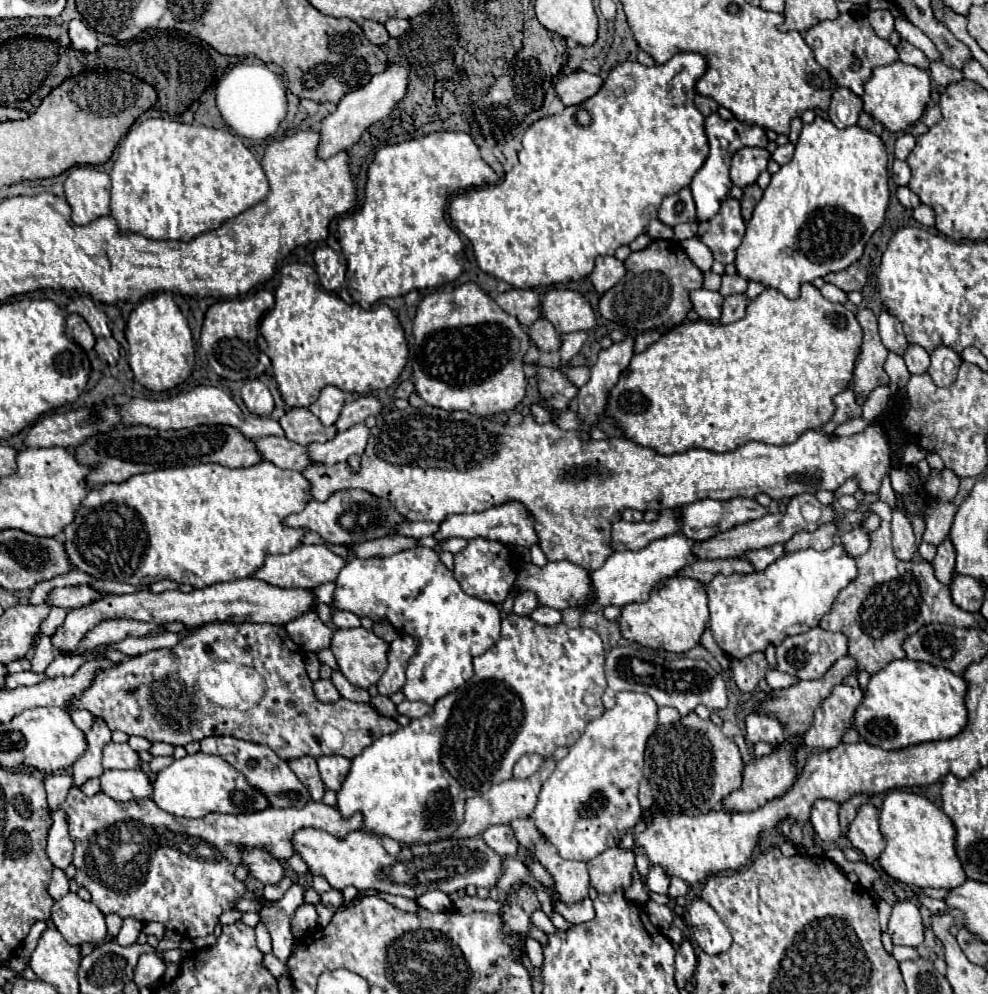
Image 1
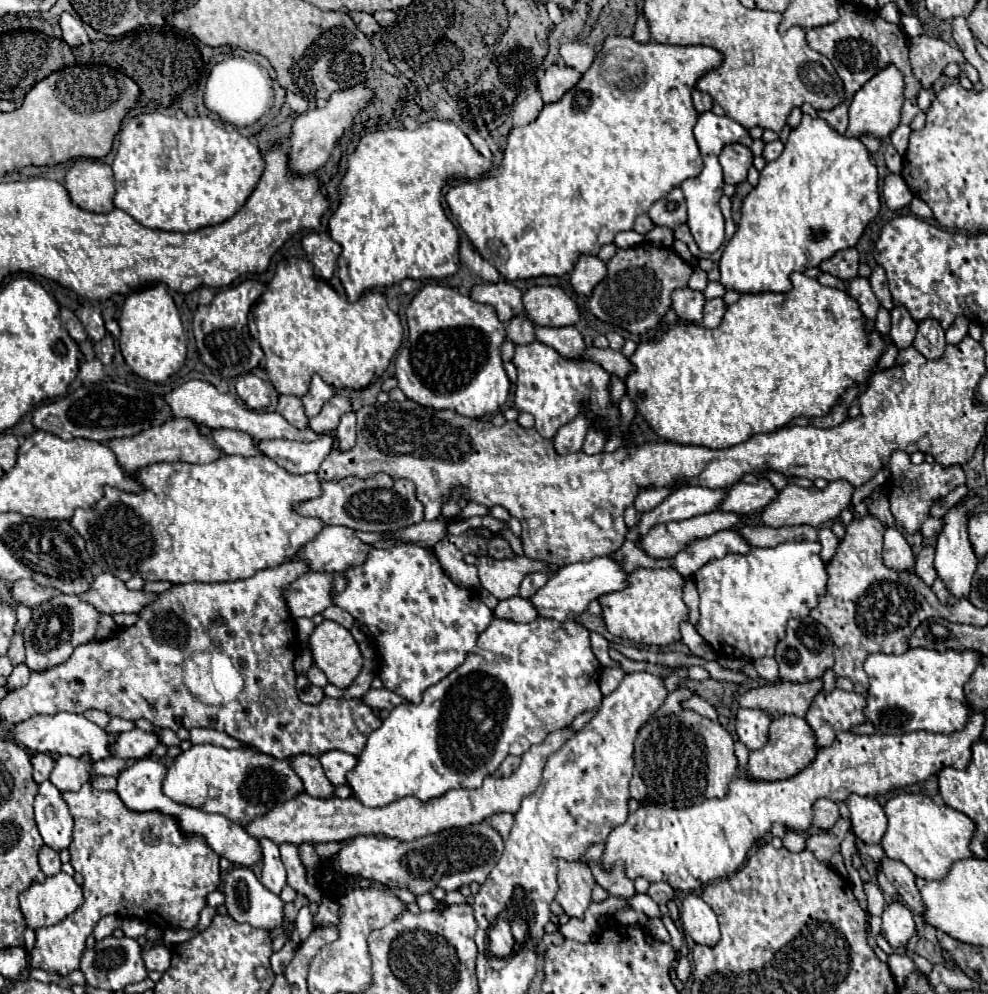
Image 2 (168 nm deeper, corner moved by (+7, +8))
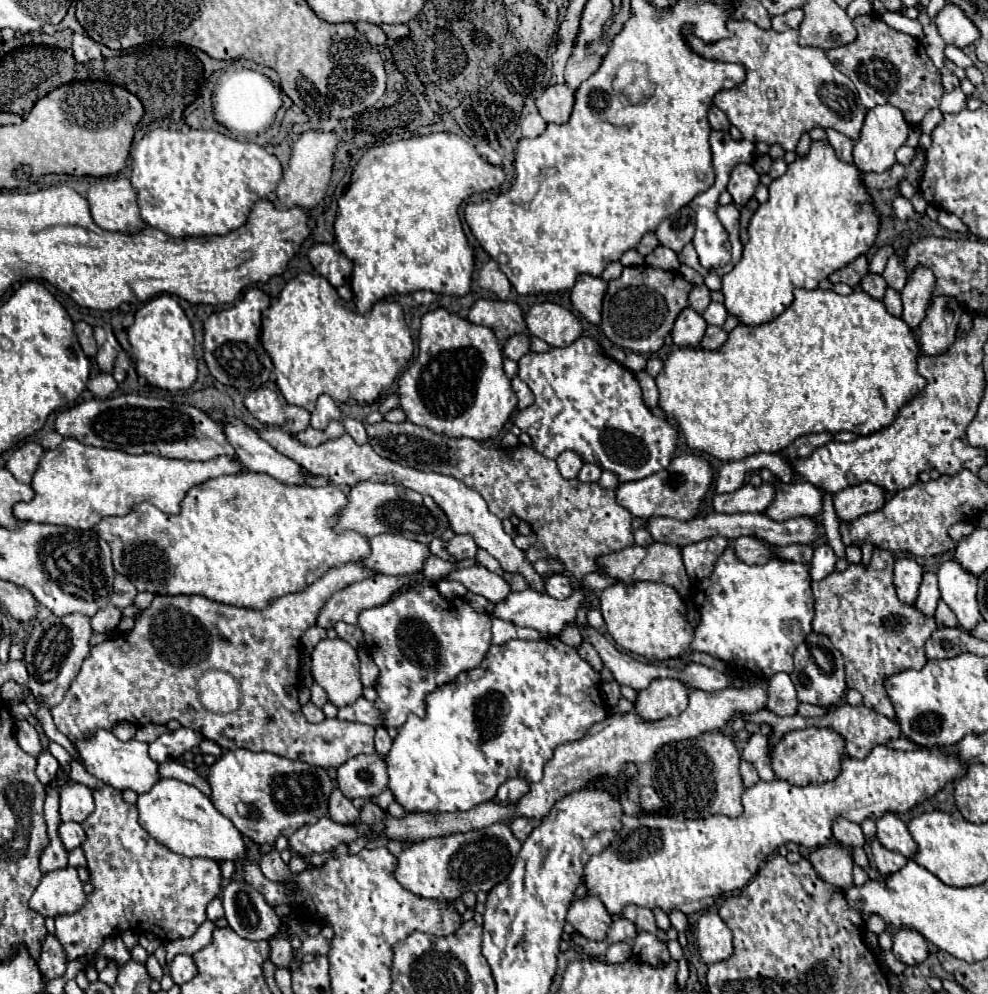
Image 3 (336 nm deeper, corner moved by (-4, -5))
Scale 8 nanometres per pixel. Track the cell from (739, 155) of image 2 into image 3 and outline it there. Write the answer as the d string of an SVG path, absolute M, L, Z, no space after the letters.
M743 163L737 165L733 169L731 179L729 179L729 185L727 185L727 191L733 197L733 205L743 207L753 197L757 185L759 185L757 171L751 165L743 165Z

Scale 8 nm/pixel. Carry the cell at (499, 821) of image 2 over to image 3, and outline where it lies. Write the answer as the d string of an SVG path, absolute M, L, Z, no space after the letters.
M515 817L513 821L511 821L511 831L513 831L513 835L519 839L519 841L525 841L527 837L529 837L529 833L533 831L533 829L539 826L541 820L529 818L529 817Z

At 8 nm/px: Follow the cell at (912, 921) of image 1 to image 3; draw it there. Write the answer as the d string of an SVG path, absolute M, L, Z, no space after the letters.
M907 927L895 931L891 951L893 951L897 961L901 961L905 965L911 965L911 967L921 965L929 955L927 941L923 939L923 935L919 935L913 929L907 929Z

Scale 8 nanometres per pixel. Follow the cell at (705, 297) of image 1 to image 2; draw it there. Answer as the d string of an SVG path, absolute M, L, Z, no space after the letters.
M680 288L680 290L674 290L674 294L672 294L672 308L686 322L700 324L702 322L704 304L706 304L706 298L698 290Z

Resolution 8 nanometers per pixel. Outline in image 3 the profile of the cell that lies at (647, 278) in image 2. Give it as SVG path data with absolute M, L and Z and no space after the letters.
M649 265L625 267L619 279L609 281L607 293L603 297L603 323L601 329L605 337L621 347L641 355L655 353L663 339L669 335L677 315L689 305L687 295L691 283L685 281L677 271L655 269Z

